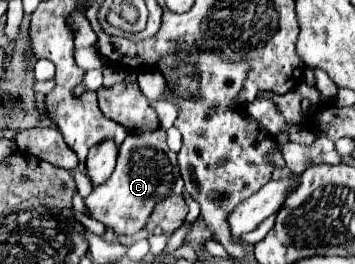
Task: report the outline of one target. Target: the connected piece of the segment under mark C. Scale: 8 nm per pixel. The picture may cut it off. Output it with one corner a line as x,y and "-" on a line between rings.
158,128
144,130
142,134
128,134
120,146
116,170
104,184
96,186
84,202
90,216
100,220
104,226
114,228
118,234
134,234
146,226
154,202
174,194
182,194
176,152
166,146
166,132

